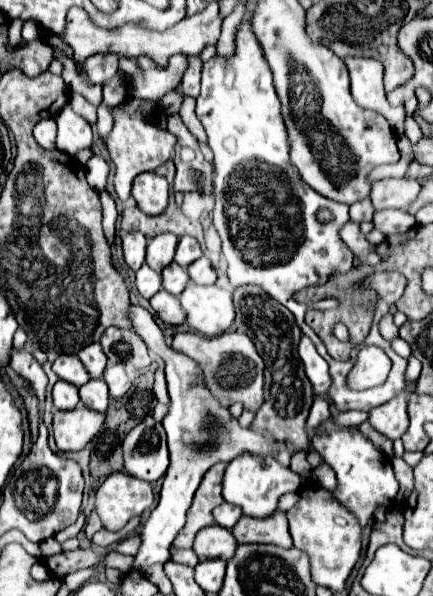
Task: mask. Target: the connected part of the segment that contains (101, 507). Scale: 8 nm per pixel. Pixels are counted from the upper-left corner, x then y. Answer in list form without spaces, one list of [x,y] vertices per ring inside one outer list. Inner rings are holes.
[[[126,472],[110,474],[96,490],[94,510],[106,530],[120,530],[132,516],[144,514],[154,502],[152,486]]]

